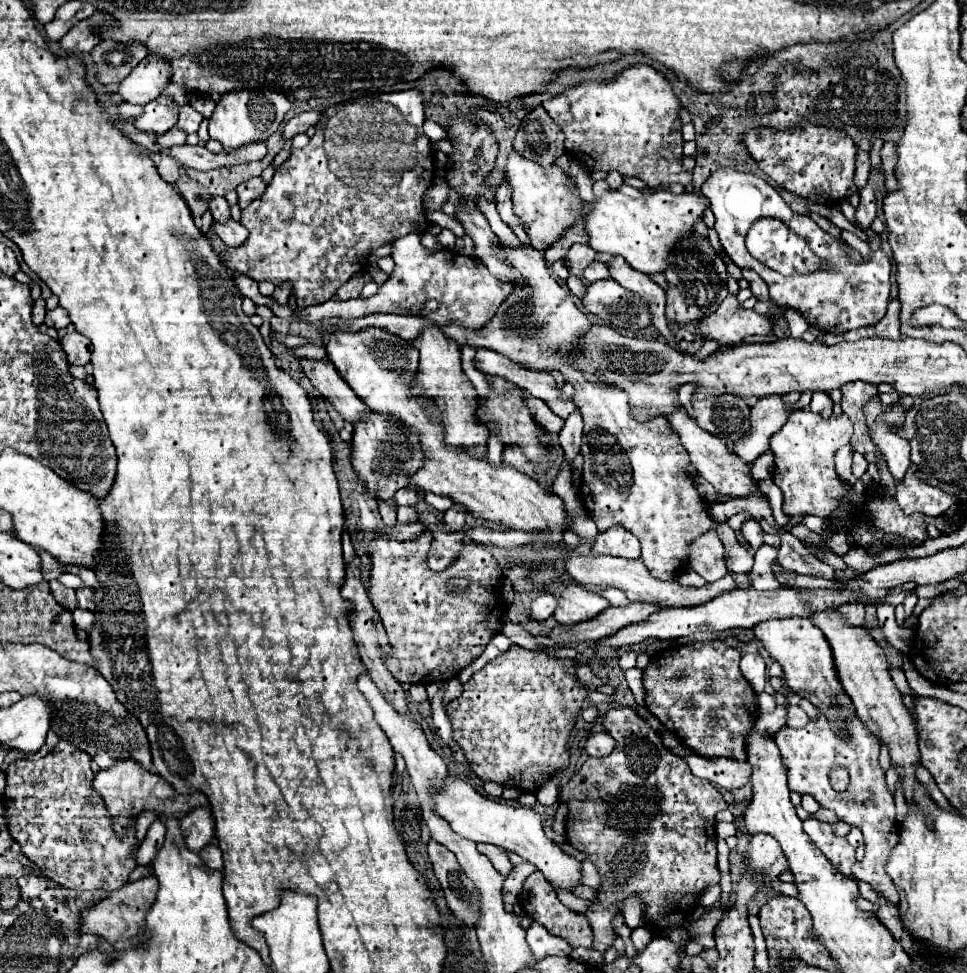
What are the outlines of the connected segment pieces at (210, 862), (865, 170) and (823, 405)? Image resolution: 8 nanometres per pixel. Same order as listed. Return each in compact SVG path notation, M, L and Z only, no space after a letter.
M207 844L201 852L199 858L205 862L205 866L209 866L211 870L221 870L223 868L223 860L221 860L221 850L215 844Z
M859 150L859 152L857 152L857 170L855 170L855 184L857 184L857 188L859 188L859 190L867 184L869 174L871 174L869 154L867 154L867 152L863 152L863 150Z
M815 392L811 400L811 410L821 416L829 416L833 412L833 402L827 392Z

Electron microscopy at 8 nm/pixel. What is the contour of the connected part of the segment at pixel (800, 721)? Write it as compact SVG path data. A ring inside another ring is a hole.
M790 706L788 710L788 717L786 725L793 728L802 728L810 721L807 714L800 706Z

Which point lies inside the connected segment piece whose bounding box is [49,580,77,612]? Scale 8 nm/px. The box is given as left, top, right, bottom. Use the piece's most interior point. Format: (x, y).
(65, 597)

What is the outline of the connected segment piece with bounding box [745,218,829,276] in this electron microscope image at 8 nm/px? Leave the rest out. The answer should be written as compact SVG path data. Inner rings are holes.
M761 218L757 220L751 230L747 232L747 250L763 264L767 264L769 268L791 276L791 274L811 274L817 270L825 270L829 264L823 262L817 254L813 254L813 250L809 248L807 240L797 236L795 232L789 230L789 226L777 218Z

